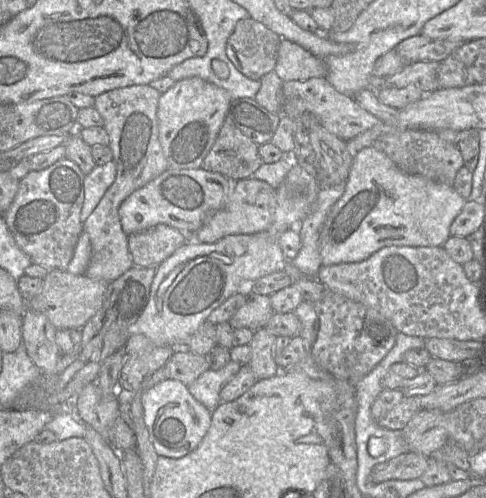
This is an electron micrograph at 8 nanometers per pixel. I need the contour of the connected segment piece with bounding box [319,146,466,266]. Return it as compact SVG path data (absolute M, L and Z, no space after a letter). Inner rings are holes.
M374 147L363 148L353 157L346 189L330 211L320 233L322 266L355 263L368 259L388 246L443 246L451 237L450 226L466 200L454 189L419 175L403 172L384 152Z

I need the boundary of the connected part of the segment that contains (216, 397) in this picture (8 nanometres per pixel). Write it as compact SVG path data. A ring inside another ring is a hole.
M230 360L219 370L208 369L187 386L191 395L213 412L221 403L220 391L237 373L242 364Z

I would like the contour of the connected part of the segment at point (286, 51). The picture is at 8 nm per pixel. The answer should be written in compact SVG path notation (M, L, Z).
M281 39L274 72L283 81L321 78L327 74L323 58L318 58L300 45Z

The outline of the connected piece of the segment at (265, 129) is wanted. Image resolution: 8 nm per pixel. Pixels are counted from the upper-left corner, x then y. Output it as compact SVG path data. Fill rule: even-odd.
M237 98L232 99L225 121L231 121L260 146L271 141L280 118L280 114L266 110L254 98Z

